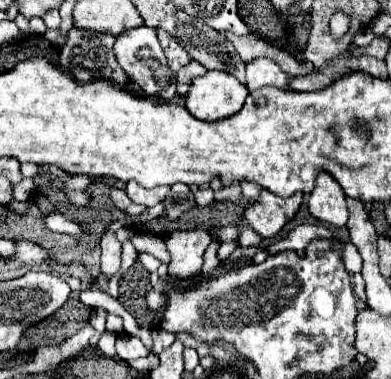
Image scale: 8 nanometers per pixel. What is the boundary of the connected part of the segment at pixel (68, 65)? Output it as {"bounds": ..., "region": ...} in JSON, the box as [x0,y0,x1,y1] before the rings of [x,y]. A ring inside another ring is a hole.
{"bounds":[59,28,127,84],"region":[[[73,28],[59,54],[59,64],[79,82],[105,78],[115,84],[125,84],[127,76],[115,60],[113,44],[115,36]]]}

